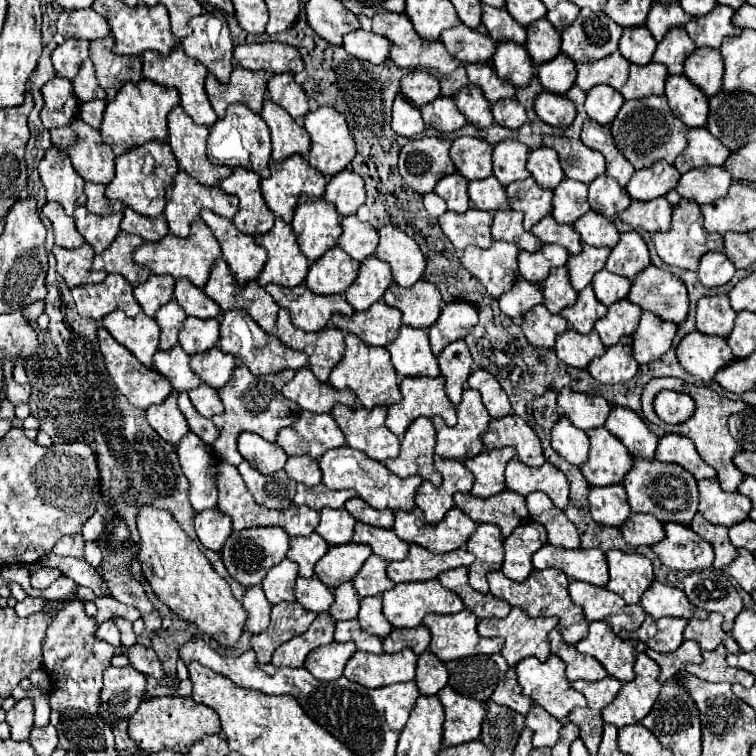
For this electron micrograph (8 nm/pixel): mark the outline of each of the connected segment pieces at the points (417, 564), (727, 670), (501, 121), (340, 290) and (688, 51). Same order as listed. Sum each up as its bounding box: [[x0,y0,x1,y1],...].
[[388,545,474,583],[686,645,738,683],[492,99,526,129],[306,247,360,295],[654,29,696,75]]

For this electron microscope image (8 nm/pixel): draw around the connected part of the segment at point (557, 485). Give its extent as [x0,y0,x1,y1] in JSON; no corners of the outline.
[506,459,568,511]

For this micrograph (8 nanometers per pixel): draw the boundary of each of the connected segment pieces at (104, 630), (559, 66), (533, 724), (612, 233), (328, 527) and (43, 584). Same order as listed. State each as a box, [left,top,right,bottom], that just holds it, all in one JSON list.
[[96,621,120,647],[538,53,576,95],[526,705,562,747],[572,211,620,247],[316,509,356,545],[30,567,62,589]]

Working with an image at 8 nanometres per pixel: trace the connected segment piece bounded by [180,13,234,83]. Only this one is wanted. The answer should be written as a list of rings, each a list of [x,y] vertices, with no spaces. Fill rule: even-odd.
[[[206,13],[206,15],[194,17],[194,19],[190,21],[192,35],[186,37],[186,39],[182,39],[180,45],[182,45],[182,49],[184,49],[186,55],[198,59],[220,83],[228,83],[230,73],[232,73],[232,47],[234,47],[234,45],[232,45],[232,39],[230,39],[230,33],[228,33],[228,27],[226,27],[226,21],[224,21],[224,19],[220,21],[220,29],[214,29],[214,33],[208,31],[208,23],[210,23],[212,17],[216,17],[216,15]]]

